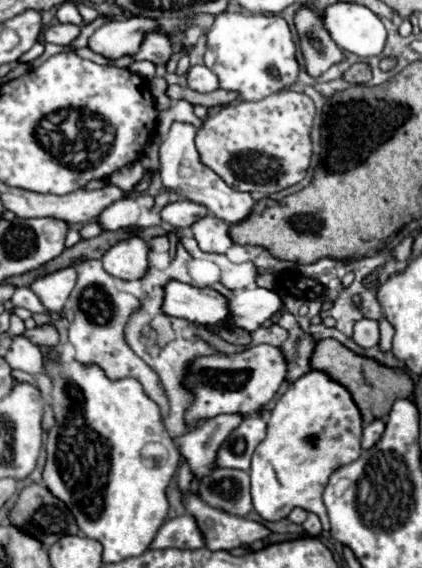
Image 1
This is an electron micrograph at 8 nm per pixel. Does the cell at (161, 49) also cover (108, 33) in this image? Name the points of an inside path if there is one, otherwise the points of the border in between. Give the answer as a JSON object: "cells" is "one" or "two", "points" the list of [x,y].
{"cells":"two","points":[[133,56],[137,54],[138,49],[141,47],[141,42],[143,41],[145,34],[147,32],[154,32],[159,30]]}

